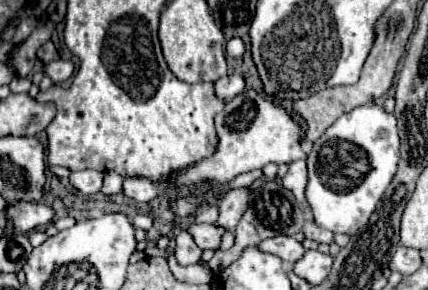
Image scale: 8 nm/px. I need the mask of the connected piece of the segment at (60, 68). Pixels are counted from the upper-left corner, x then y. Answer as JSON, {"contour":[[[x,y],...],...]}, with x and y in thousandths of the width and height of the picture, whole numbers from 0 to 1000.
{"contour":[[[129,207],[100,228],[100,255],[124,276],[124,290],[152,283],[171,255],[171,214],[166,207]]]}

